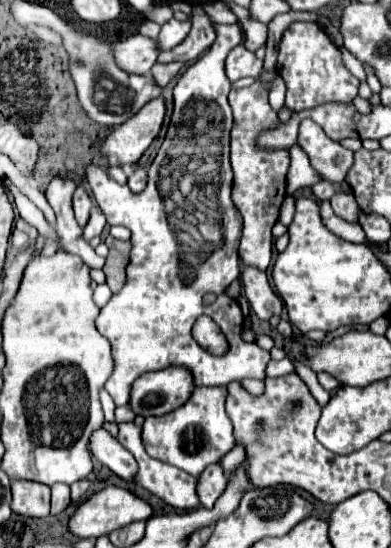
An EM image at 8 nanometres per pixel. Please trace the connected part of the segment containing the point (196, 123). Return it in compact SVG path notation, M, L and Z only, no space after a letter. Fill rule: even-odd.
M236 22L236 24L214 24L214 30L216 30L216 40L210 46L210 50L198 62L188 67L174 87L172 122L158 150L158 156L148 168L148 186L144 188L144 192L132 194L130 188L125 188L125 185L112 180L108 172L102 170L102 166L94 166L94 164L86 166L86 180L90 184L92 196L100 206L100 210L106 214L108 224L110 226L122 224L132 230L132 238L130 238L132 250L126 268L126 284L118 294L110 298L110 302L100 310L100 316L96 320L98 332L106 336L112 346L114 370L106 380L104 388L112 394L117 407L118 404L128 403L130 386L142 372L162 370L168 368L170 364L186 366L194 376L196 386L228 386L230 382L240 382L244 378L266 380L266 366L270 362L270 352L262 350L256 344L248 344L240 338L244 316L240 306L236 308L236 300L226 294L230 282L236 280L240 274L238 240L242 232L242 218L238 218L240 214L236 212L236 206L232 204L230 198L232 168L228 158L230 156L228 140L232 128L232 110L226 100L230 92L230 80L226 78L224 72L224 60L228 52L242 42L242 28ZM208 292L216 294L216 302L204 306L202 296Z

